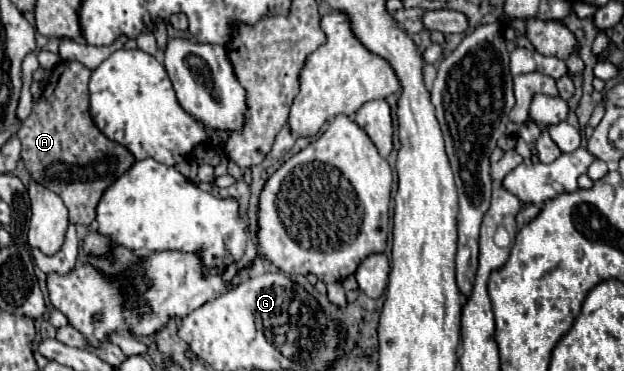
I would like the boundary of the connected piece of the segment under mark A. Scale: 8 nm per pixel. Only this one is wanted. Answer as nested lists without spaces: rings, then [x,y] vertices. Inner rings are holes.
[[[61,61],[51,77],[47,79],[45,91],[43,95],[35,101],[31,115],[21,123],[17,137],[21,139],[23,151],[23,163],[29,169],[31,177],[41,183],[43,187],[55,191],[65,207],[69,209],[69,223],[73,225],[83,225],[83,227],[91,227],[91,223],[95,221],[95,207],[103,195],[103,191],[113,185],[133,163],[135,157],[119,143],[107,139],[93,123],[91,115],[89,115],[89,91],[87,91],[87,83],[89,83],[91,71],[79,63],[79,61]]]

